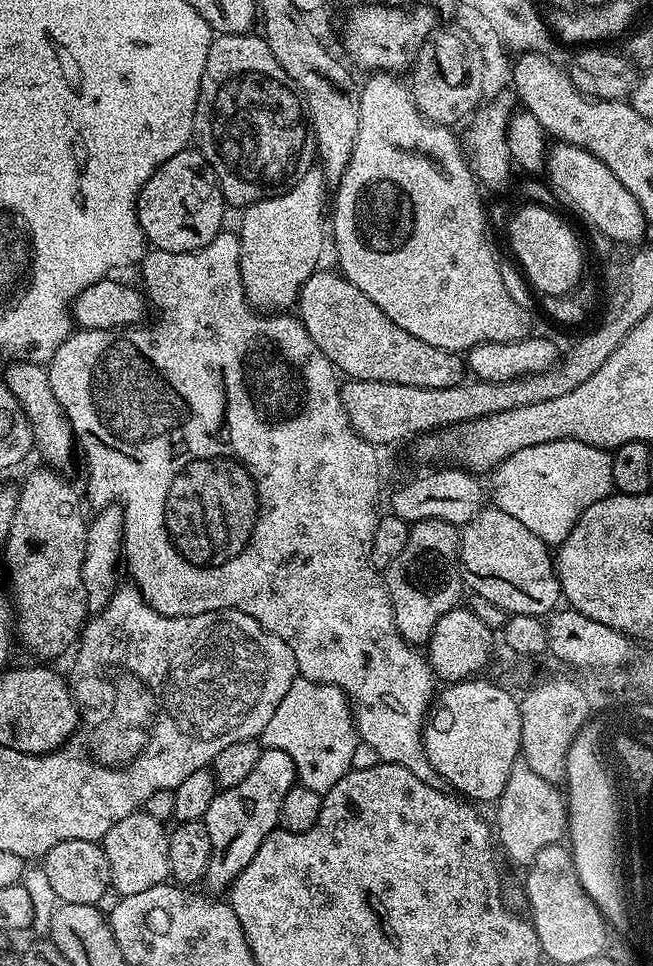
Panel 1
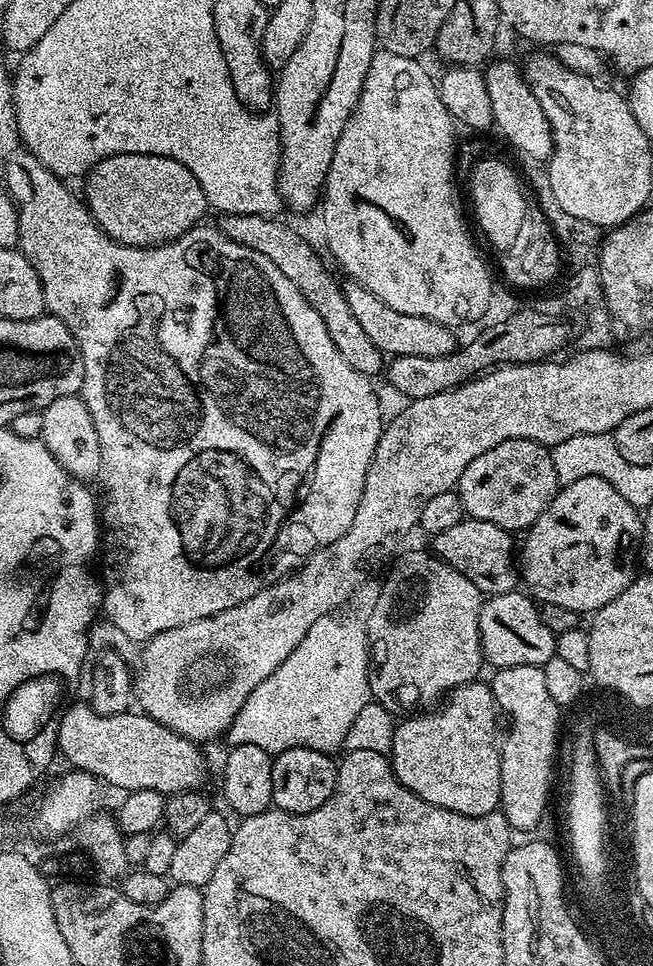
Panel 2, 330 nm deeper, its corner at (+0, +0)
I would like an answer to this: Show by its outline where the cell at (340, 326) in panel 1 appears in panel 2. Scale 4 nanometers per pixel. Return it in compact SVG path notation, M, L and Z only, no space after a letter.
M224 214L219 219L220 235L242 246L250 246L250 250L258 250L258 254L270 258L270 262L274 262L274 266L278 266L278 270L282 270L282 274L286 274L286 278L290 278L294 286L298 286L302 298L306 298L306 302L310 302L310 306L318 310L318 318L322 318L334 346L338 346L338 354L346 358L346 362L350 362L354 370L369 378L376 378L379 372L381 375L386 364L385 353L380 352L378 346L370 342L366 330L358 326L358 318L354 318L354 310L350 310L350 302L346 302L344 297L341 281L338 282L332 277L331 270L320 261L319 254L304 241L302 233L295 232L288 224L283 224L280 218L265 218L254 214Z

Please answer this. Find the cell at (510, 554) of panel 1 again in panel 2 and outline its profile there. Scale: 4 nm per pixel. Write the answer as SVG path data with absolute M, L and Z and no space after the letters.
M465 518L458 522L458 526L450 526L450 530L442 530L442 534L431 537L430 548L440 559L454 566L454 570L466 574L481 594L497 596L518 588L518 572L512 569L512 540L513 533L502 526L494 526L494 522Z

